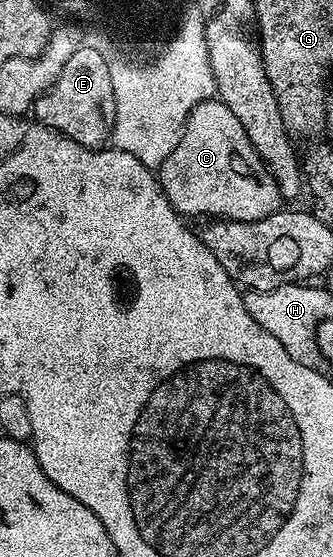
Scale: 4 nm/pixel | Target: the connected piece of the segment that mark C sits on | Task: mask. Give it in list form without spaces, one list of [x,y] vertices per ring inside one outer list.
[[[219,100],[196,104],[186,118],[180,136],[180,144],[157,167],[156,177],[162,184],[162,190],[179,214],[201,220],[225,220],[228,222],[255,222],[272,216],[283,205],[284,199],[264,160],[248,140],[248,135],[231,109]]]

